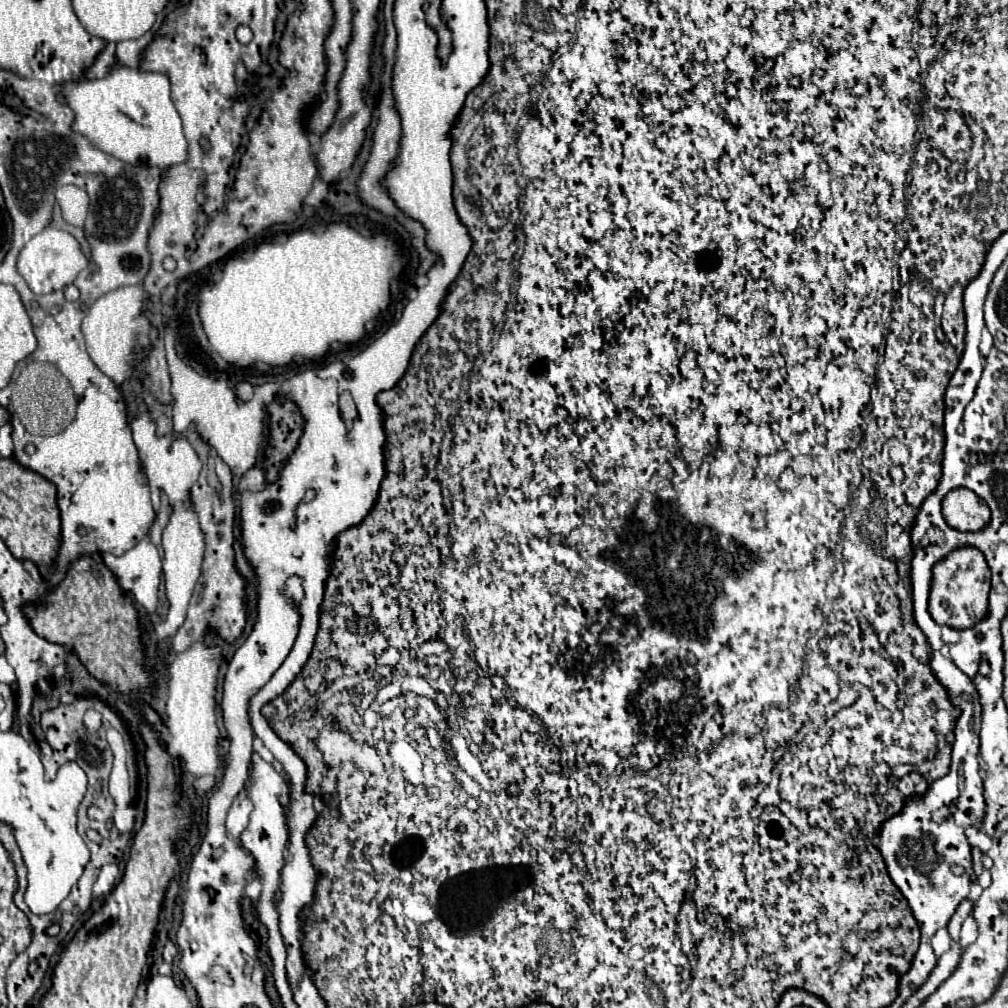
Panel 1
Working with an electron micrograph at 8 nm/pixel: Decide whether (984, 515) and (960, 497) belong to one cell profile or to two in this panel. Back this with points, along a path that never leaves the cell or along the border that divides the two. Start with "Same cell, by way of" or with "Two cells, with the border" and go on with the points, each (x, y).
Same cell, by way of (973, 509)

